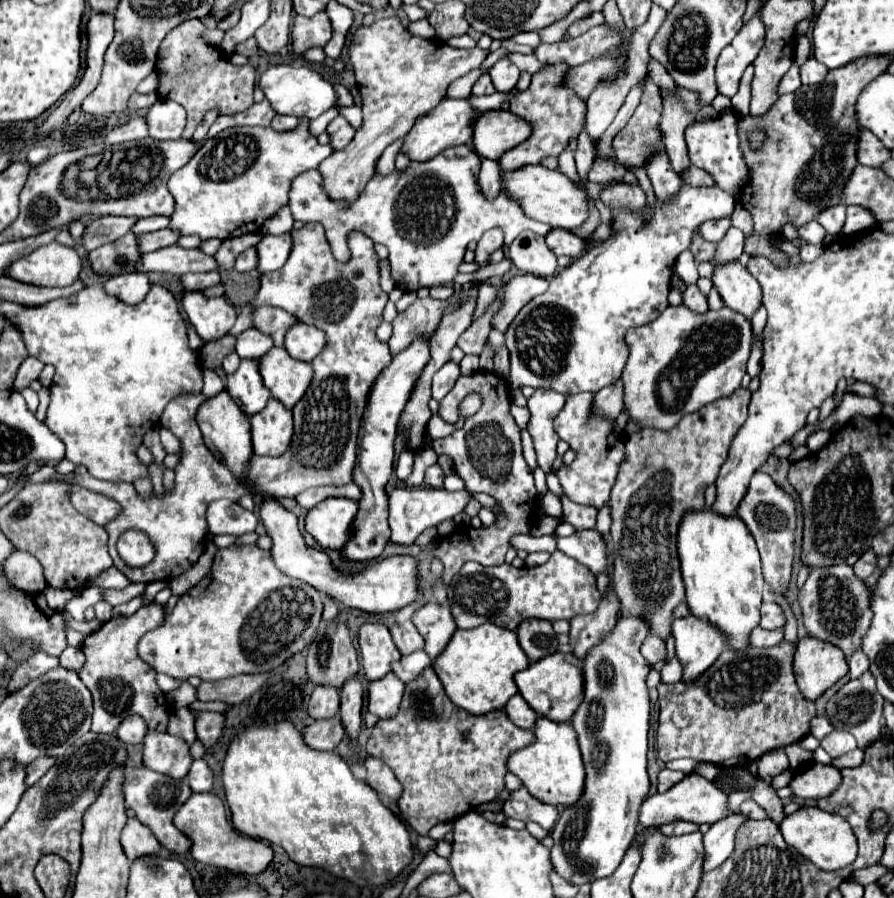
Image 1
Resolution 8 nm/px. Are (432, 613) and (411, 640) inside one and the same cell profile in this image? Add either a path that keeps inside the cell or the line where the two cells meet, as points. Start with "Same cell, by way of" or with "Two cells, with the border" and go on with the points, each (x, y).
Two cells, with the border (411, 626), (415, 627), (415, 629), (418, 629), (418, 632), (420, 632), (422, 638), (424, 638), (424, 649)

